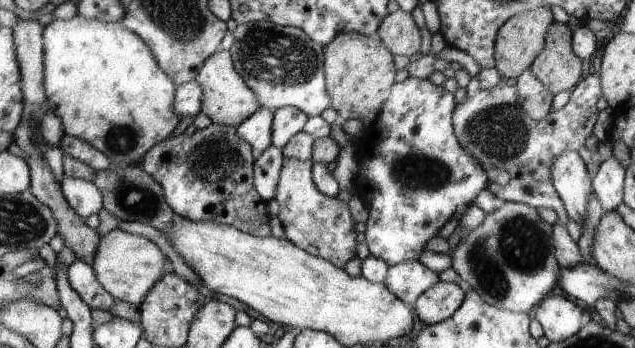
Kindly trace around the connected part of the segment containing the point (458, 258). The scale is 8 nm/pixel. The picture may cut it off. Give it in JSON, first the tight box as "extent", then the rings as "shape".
{"extent":[449,201,560,313],"shape":[[[504,201],[493,212],[486,214],[486,220],[474,228],[453,252],[449,252],[453,267],[465,286],[482,295],[495,308],[514,313],[527,313],[551,294],[557,285],[560,266],[554,255],[552,226],[541,220],[536,208],[523,203]]]}

